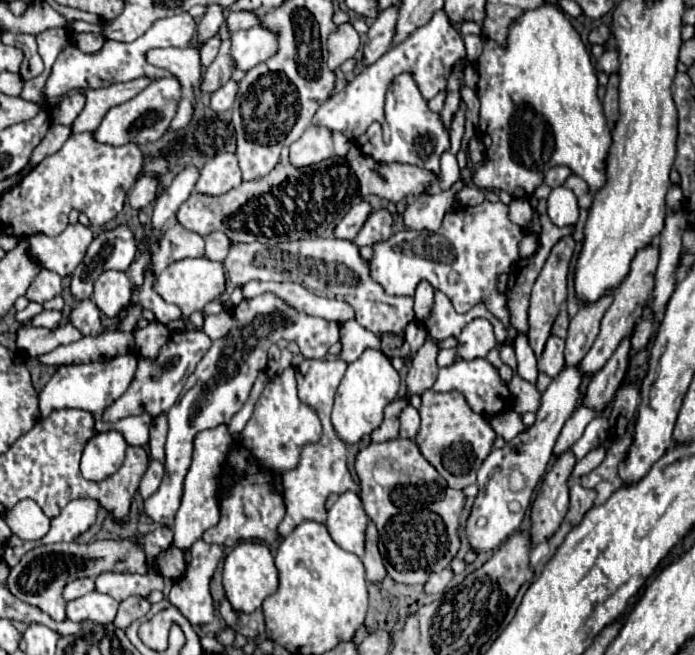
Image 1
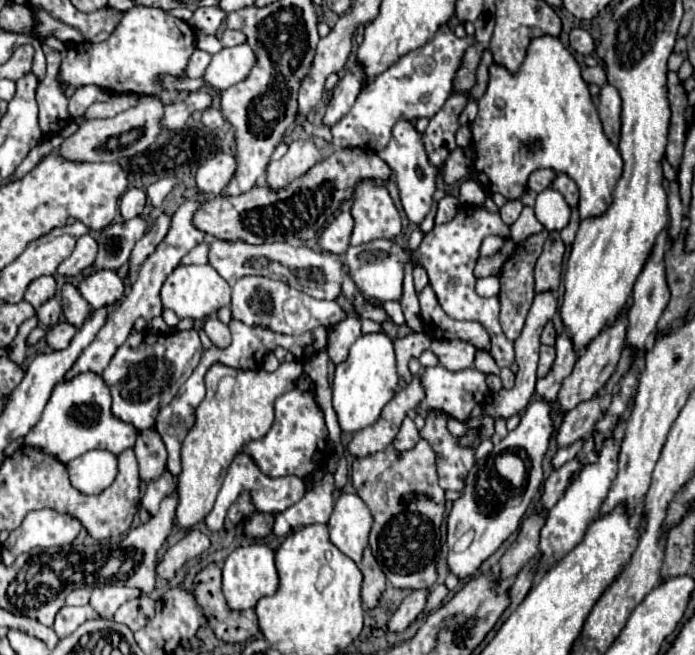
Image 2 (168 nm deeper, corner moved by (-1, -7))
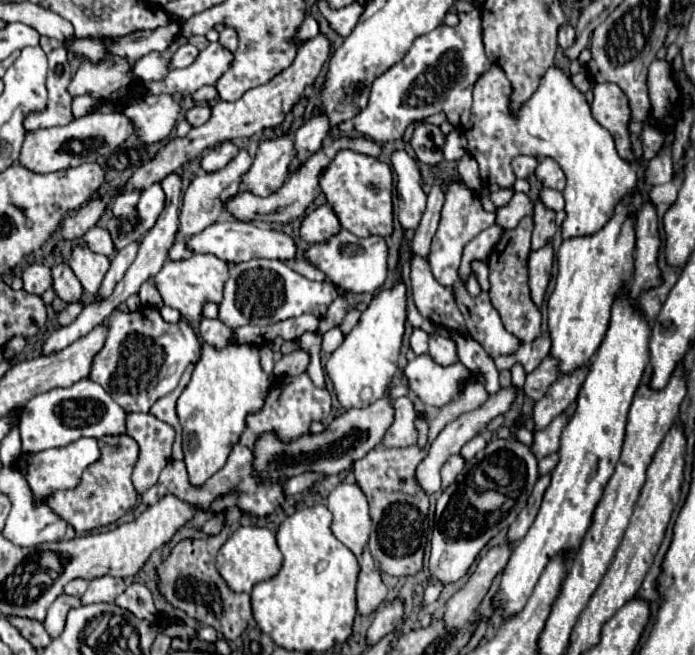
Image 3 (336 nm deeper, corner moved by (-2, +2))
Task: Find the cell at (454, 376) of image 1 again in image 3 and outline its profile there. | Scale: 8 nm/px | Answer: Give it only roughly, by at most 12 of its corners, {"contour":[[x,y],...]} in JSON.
{"contour":[[428,355],[400,375],[408,391],[444,407],[472,377],[462,363],[442,367]]}

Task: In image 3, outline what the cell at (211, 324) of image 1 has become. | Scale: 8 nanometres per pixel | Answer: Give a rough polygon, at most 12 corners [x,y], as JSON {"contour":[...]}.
{"contour":[[202,319],[200,339],[214,349],[232,341],[232,331],[218,319]]}

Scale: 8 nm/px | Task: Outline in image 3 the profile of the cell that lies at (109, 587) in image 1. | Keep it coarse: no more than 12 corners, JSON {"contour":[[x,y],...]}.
{"contour":[[98,577],[88,583],[80,601],[114,603],[126,589],[116,577]]}

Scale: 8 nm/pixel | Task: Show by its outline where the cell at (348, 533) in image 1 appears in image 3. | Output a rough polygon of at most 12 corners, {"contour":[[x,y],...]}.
{"contour":[[340,483],[326,505],[334,537],[360,557],[370,515],[358,485]]}

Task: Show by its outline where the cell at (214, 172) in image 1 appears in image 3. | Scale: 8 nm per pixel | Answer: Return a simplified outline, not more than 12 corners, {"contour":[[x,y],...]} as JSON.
{"contour":[[224,141],[206,151],[202,169],[208,173],[226,167],[238,147]]}

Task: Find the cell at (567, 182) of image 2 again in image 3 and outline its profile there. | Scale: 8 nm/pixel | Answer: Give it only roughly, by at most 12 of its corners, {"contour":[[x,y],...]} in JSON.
{"contour":[[550,157],[540,159],[536,177],[544,187],[562,191],[566,177]]}

